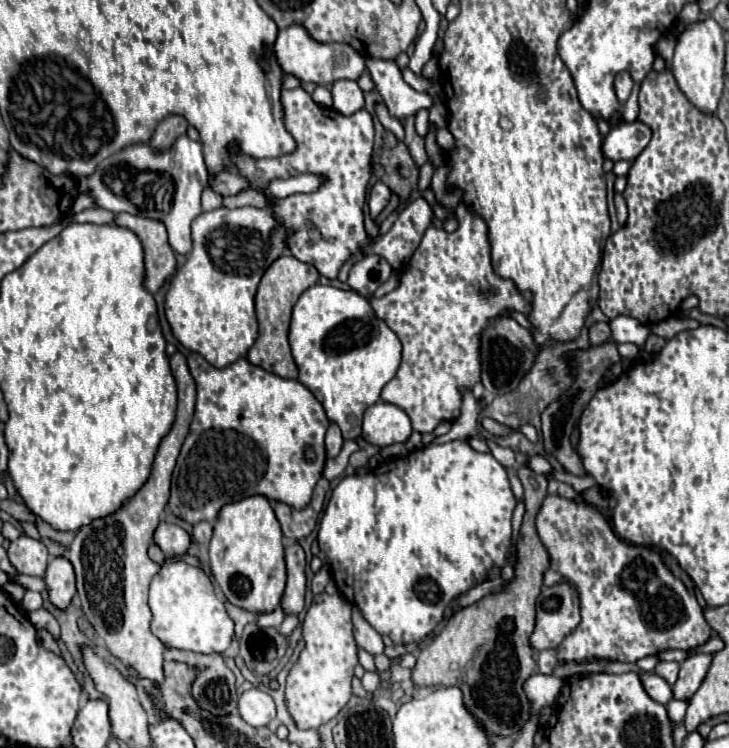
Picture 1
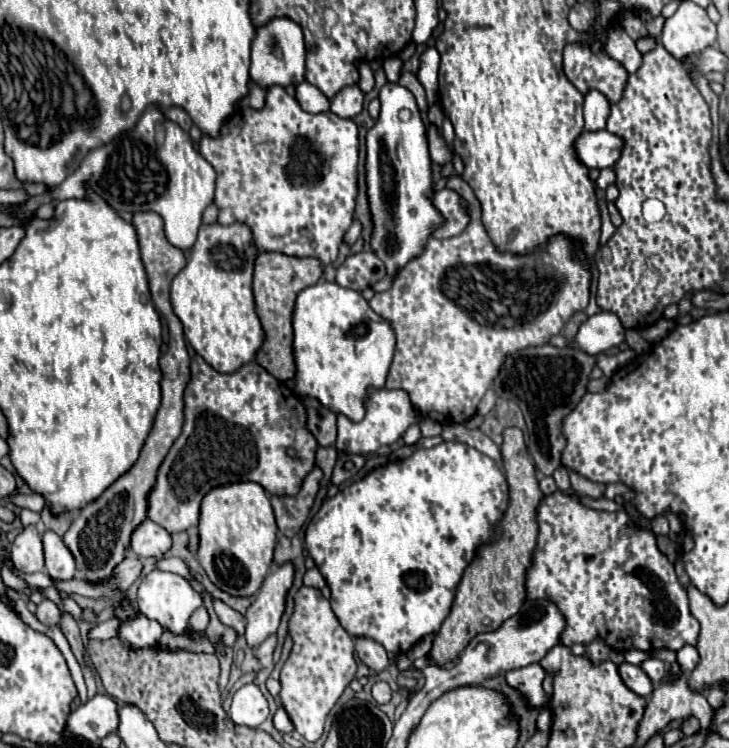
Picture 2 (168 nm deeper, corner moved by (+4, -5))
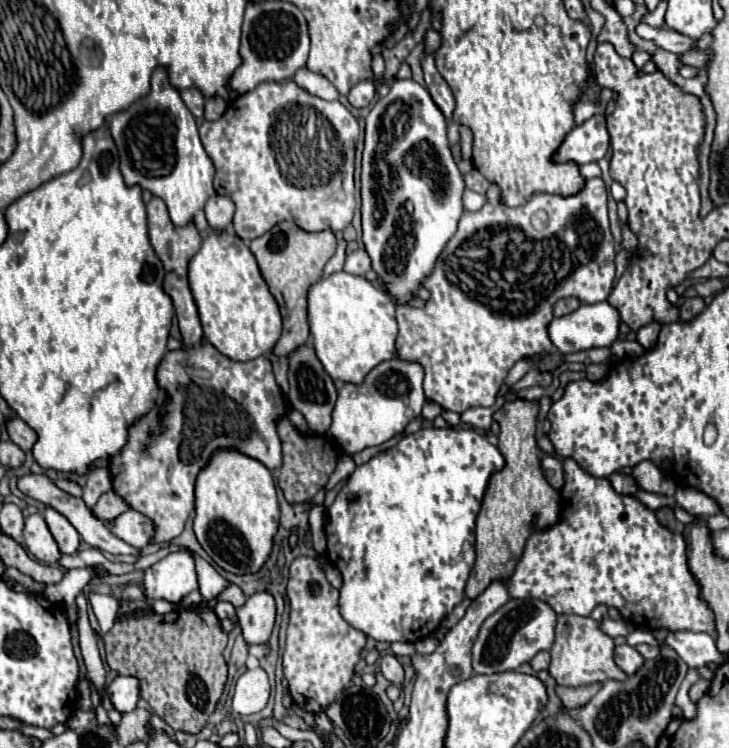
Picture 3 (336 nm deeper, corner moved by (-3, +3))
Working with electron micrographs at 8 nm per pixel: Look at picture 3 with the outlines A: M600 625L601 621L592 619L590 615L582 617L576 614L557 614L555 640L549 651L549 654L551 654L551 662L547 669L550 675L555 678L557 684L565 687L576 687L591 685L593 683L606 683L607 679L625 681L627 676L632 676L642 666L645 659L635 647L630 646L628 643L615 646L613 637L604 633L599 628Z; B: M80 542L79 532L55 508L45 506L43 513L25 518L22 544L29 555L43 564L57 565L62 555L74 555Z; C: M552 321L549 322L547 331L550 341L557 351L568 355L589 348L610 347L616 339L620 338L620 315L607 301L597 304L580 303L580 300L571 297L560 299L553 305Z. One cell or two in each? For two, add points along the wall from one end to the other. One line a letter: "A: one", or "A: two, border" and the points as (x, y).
A: two, border (615, 646), (613, 661), (627, 675)
B: two, border (43, 513), (43, 520), (62, 554)
C: two, border (580, 303), (572, 311), (554, 317)

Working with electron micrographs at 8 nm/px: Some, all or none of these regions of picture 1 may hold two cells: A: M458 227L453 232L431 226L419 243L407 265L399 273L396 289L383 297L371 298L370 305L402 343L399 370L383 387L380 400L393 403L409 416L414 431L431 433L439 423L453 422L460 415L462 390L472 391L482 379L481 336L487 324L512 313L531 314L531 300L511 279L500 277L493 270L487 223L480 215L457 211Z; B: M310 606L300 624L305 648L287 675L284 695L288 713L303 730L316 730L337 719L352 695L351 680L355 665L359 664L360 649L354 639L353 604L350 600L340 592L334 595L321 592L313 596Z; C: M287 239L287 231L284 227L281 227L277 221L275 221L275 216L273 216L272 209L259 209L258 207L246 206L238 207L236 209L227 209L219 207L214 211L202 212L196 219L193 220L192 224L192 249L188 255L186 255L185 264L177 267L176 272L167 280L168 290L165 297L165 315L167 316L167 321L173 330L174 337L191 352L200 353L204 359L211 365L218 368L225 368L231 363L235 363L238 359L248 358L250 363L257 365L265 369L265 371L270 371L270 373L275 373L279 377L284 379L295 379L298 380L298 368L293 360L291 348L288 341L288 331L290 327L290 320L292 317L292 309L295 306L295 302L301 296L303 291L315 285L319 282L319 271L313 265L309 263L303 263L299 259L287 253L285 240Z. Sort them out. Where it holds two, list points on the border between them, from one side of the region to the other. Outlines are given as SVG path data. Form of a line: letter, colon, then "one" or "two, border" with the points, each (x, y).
A: one
B: one
C: two, border (286, 253), (282, 253), (262, 273), (258, 282), (254, 295), (257, 335), (246, 357)

